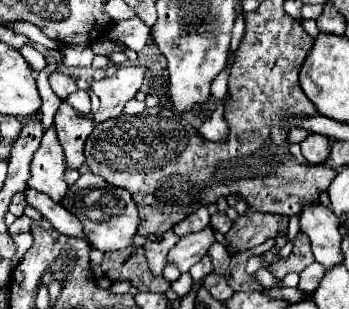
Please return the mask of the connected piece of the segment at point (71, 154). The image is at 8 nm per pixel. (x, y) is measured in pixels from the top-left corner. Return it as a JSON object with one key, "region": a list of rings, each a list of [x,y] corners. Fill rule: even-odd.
{"region":[[[61,99],[61,105],[55,113],[55,127],[57,127],[59,141],[65,149],[67,167],[79,169],[85,163],[83,143],[89,137],[89,133],[93,131],[91,121],[79,117],[77,111],[65,99]]]}

